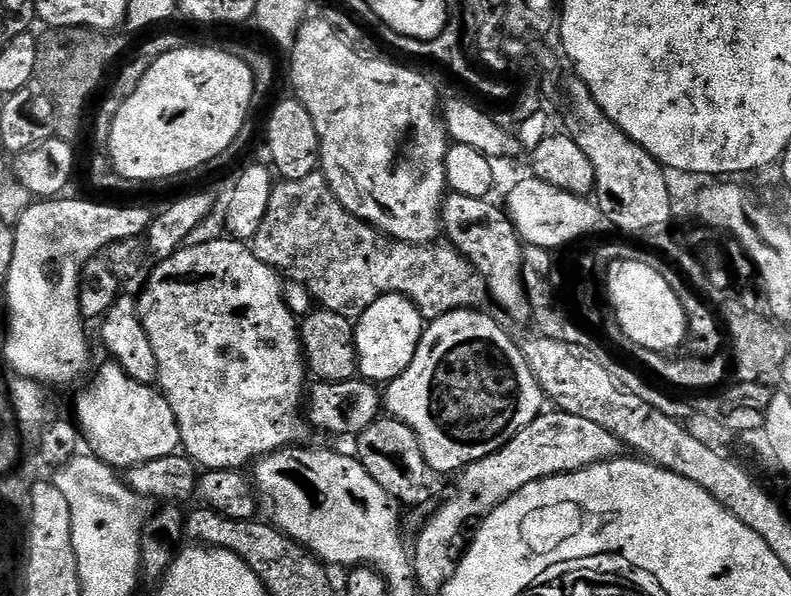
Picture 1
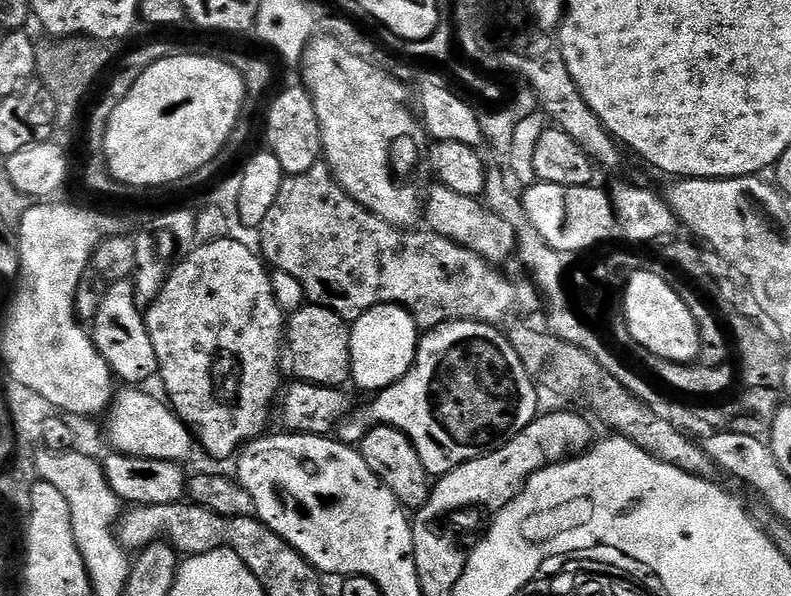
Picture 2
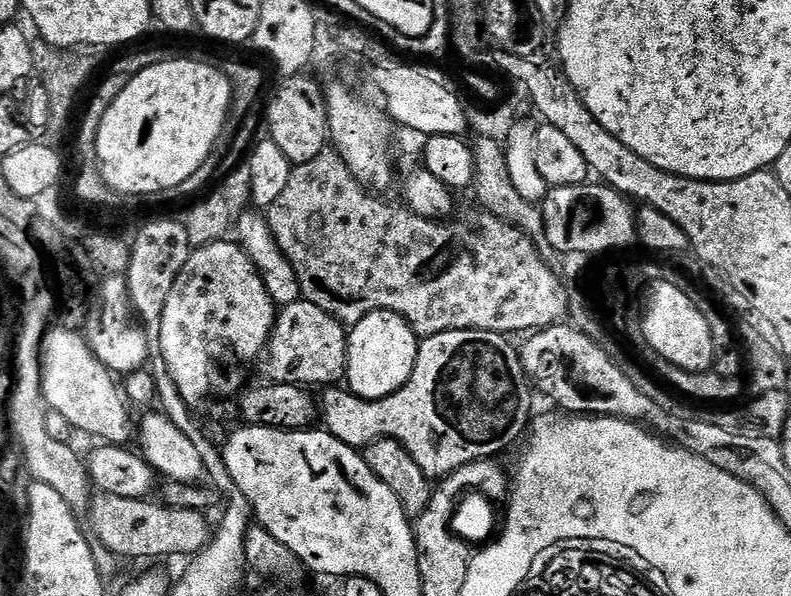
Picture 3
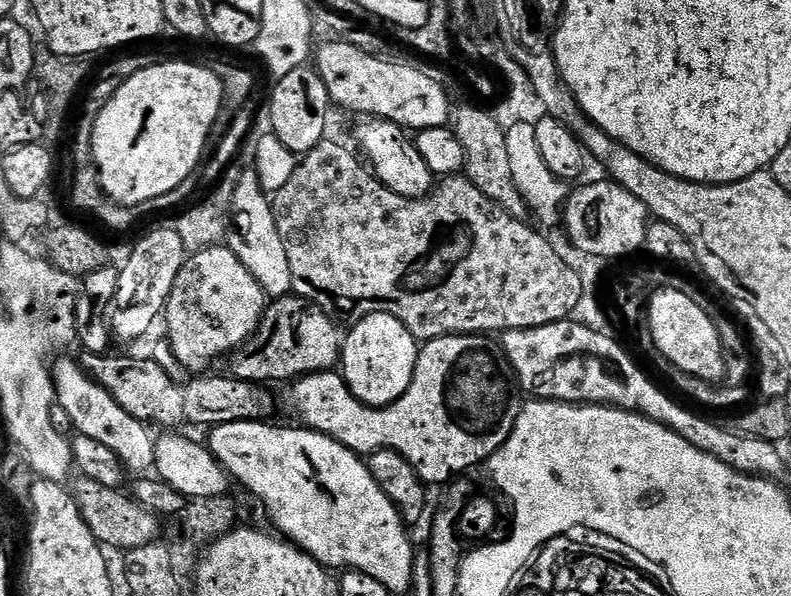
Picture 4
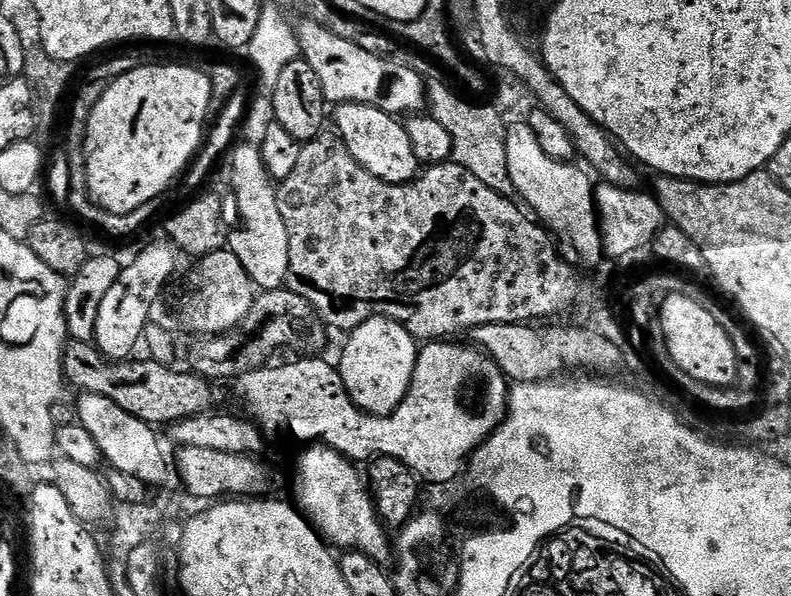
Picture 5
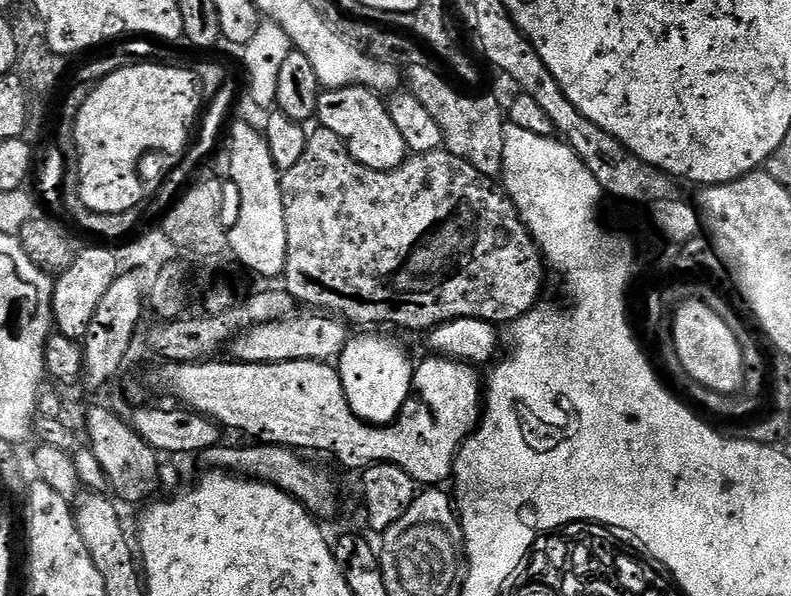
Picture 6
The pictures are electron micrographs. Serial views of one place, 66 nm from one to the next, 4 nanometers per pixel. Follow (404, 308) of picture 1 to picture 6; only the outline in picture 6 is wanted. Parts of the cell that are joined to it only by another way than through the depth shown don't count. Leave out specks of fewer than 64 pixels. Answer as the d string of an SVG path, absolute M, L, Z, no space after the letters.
M353 335L340 351L338 371L350 410L368 424L391 424L412 393L414 360L388 336Z

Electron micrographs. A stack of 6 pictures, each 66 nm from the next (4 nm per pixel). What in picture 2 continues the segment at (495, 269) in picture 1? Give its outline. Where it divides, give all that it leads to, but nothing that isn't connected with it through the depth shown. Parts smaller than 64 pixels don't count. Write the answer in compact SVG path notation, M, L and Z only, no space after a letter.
M439 182L433 183L433 188L426 192L426 199L422 204L422 220L431 231L452 240L455 244L461 244L469 248L474 254L478 254L483 260L489 262L501 262L508 255L513 255L516 247L516 231L510 222L498 218L494 210L474 196L463 196L450 186Z

